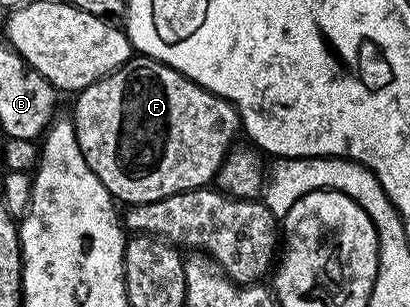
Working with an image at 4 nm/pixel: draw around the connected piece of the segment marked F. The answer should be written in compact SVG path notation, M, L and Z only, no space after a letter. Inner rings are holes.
M147 57L129 59L117 71L79 92L75 99L78 149L82 149L86 165L94 169L98 181L106 185L113 200L124 205L158 201L174 193L209 186L224 164L224 158L233 150L236 134L239 136L242 131L240 115L233 103L211 95L173 67Z

